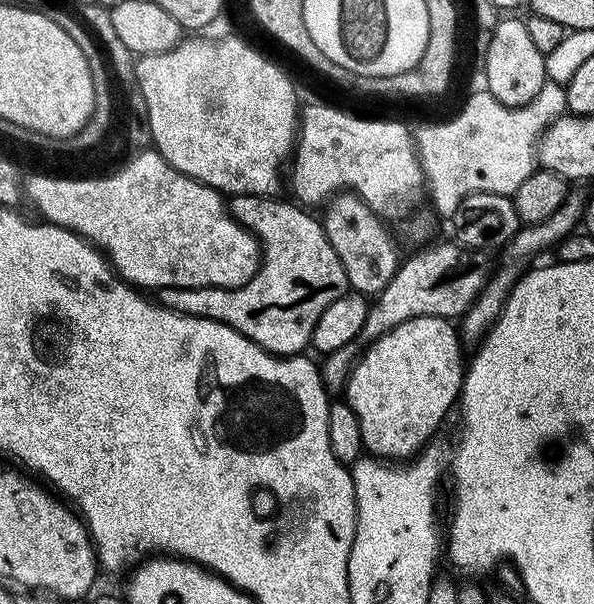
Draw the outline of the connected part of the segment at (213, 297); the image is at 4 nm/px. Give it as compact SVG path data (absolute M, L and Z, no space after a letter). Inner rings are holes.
M248 193L230 198L231 217L237 224L244 225L250 233L254 233L261 246L259 270L255 272L253 279L249 279L249 283L245 283L240 289L160 289L157 300L163 308L172 309L174 313L225 323L265 351L286 359L302 354L310 346L317 319L321 319L329 303L337 303L337 299L349 292L349 286L345 267L341 265L341 260L326 238L322 220L318 216L310 217L307 214L310 212L304 211L294 200L278 201L279 199L275 195L258 197Z

